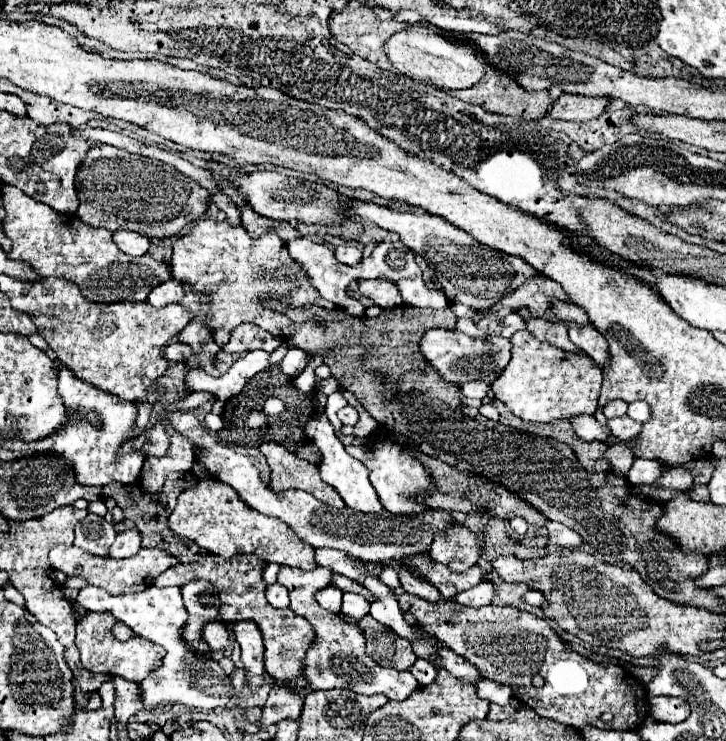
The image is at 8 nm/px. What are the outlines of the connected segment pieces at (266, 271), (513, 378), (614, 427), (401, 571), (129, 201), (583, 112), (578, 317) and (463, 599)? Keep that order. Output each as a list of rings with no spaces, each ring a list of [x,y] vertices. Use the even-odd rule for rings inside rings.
[[[200,219],[186,235],[172,243],[172,251],[172,275],[182,283],[188,283],[198,297],[208,295],[210,299],[206,319],[218,347],[228,343],[232,329],[236,329],[240,323],[254,323],[278,339],[286,339],[292,333],[292,325],[286,315],[268,311],[258,303],[262,295],[272,295],[292,305],[336,307],[318,295],[310,279],[304,277],[302,269],[292,261],[276,233],[266,233],[252,239],[244,227],[230,227],[226,219]]]
[[[527,329],[514,333],[510,342],[512,361],[498,381],[492,383],[491,390],[514,415],[532,423],[552,423],[584,413],[594,415],[600,397],[602,371],[588,355],[568,353],[556,345],[539,342]]]
[[[624,415],[624,417],[616,417],[616,419],[608,419],[608,429],[618,441],[628,443],[628,441],[634,441],[640,435],[642,425],[634,419],[630,419],[628,415]]]
[[[398,567],[398,575],[400,575],[400,583],[402,583],[402,587],[404,587],[406,593],[416,595],[416,597],[420,597],[420,599],[426,599],[426,601],[430,601],[430,603],[436,603],[436,601],[442,599],[440,593],[434,589],[434,585],[430,585],[428,581],[416,577],[416,575],[410,573],[406,567]]]
[[[110,145],[90,147],[76,173],[76,193],[80,199],[76,215],[84,223],[106,227],[108,231],[126,229],[148,239],[168,239],[178,235],[188,223],[206,213],[212,197],[198,181],[182,175],[174,167]]]
[[[562,93],[548,111],[548,117],[560,121],[590,121],[606,111],[606,97],[582,97]]]
[[[554,301],[552,305],[552,311],[554,315],[564,321],[564,323],[576,323],[576,325],[592,325],[586,311],[578,305],[568,305],[568,303],[560,303],[560,301]]]
[[[482,581],[480,585],[468,589],[468,591],[462,591],[458,595],[454,595],[454,603],[460,603],[460,605],[466,605],[466,607],[484,607],[490,603],[494,595],[494,587],[492,583],[488,581]]]

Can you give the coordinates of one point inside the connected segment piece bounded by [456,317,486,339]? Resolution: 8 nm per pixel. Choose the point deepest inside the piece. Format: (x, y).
(467, 326)

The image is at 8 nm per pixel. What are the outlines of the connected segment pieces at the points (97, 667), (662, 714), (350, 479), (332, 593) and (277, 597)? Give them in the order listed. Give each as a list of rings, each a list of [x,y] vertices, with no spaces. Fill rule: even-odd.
[[[88,613],[76,625],[76,645],[82,655],[82,667],[92,673],[104,673],[110,677],[124,677],[128,681],[140,683],[150,671],[156,671],[162,665],[164,649],[140,635],[134,635],[128,641],[118,641],[112,635],[116,619],[110,613]]]
[[[650,697],[650,715],[658,721],[680,723],[690,715],[690,705],[680,697]]]
[[[322,413],[322,415],[316,415],[312,419],[306,421],[304,425],[304,431],[308,435],[308,439],[320,447],[322,451],[322,457],[324,461],[320,463],[320,475],[322,475],[322,481],[326,481],[328,485],[332,485],[338,495],[344,499],[344,503],[356,511],[362,511],[362,513],[370,513],[370,511],[376,511],[376,509],[382,509],[382,503],[378,501],[378,495],[368,479],[368,469],[364,467],[364,463],[360,463],[358,459],[350,457],[344,449],[344,445],[338,441],[338,437],[334,435],[334,427],[332,423],[328,421],[328,417]]]
[[[330,585],[330,587],[324,587],[322,591],[318,591],[318,595],[314,595],[320,603],[320,607],[324,607],[326,611],[332,611],[332,613],[338,613],[340,611],[340,603],[342,603],[342,591],[338,591],[338,587]]]
[[[278,583],[266,587],[266,599],[268,599],[270,605],[276,607],[276,609],[286,609],[288,603],[290,603],[288,593],[286,593],[286,587],[282,587],[282,585],[278,585]]]

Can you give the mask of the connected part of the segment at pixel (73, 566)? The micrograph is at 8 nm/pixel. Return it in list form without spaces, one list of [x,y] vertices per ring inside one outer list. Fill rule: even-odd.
[[[58,545],[50,549],[50,565],[52,569],[62,571],[64,575],[82,575],[82,579],[88,581],[88,585],[102,587],[112,595],[124,595],[124,593],[138,593],[144,591],[148,585],[154,583],[154,579],[166,571],[172,561],[172,557],[166,551],[160,549],[140,549],[134,557],[128,559],[112,559],[112,557],[94,557],[88,551],[82,551],[74,545]]]

